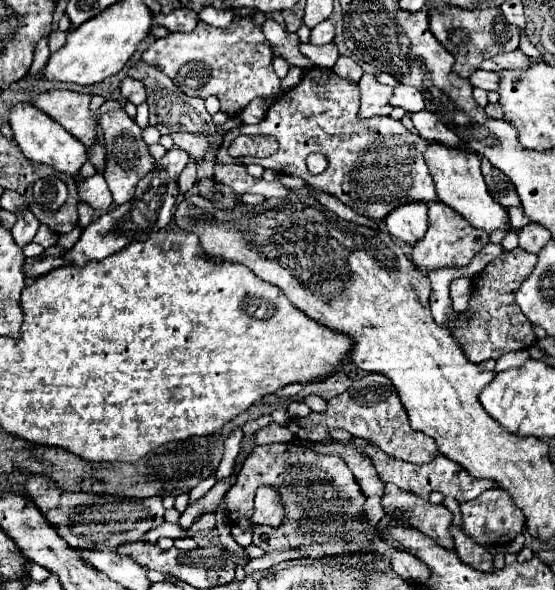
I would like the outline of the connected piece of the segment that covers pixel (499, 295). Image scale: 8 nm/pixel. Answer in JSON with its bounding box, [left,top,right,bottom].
[452,248,536,364]

